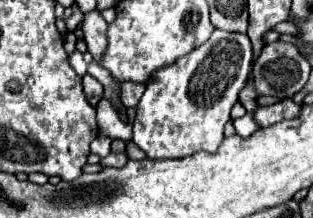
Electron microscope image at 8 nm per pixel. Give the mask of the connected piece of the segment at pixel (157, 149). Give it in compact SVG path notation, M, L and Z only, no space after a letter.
M215 30L205 44L195 48L191 54L179 58L175 64L171 64L171 68L163 68L163 72L157 72L155 80L147 84L147 90L137 104L137 114L133 120L133 142L151 160L185 158L199 150L215 152L225 138L223 128L231 120L231 108L239 100L239 94L249 80L251 66L253 66L253 48L249 36Z

